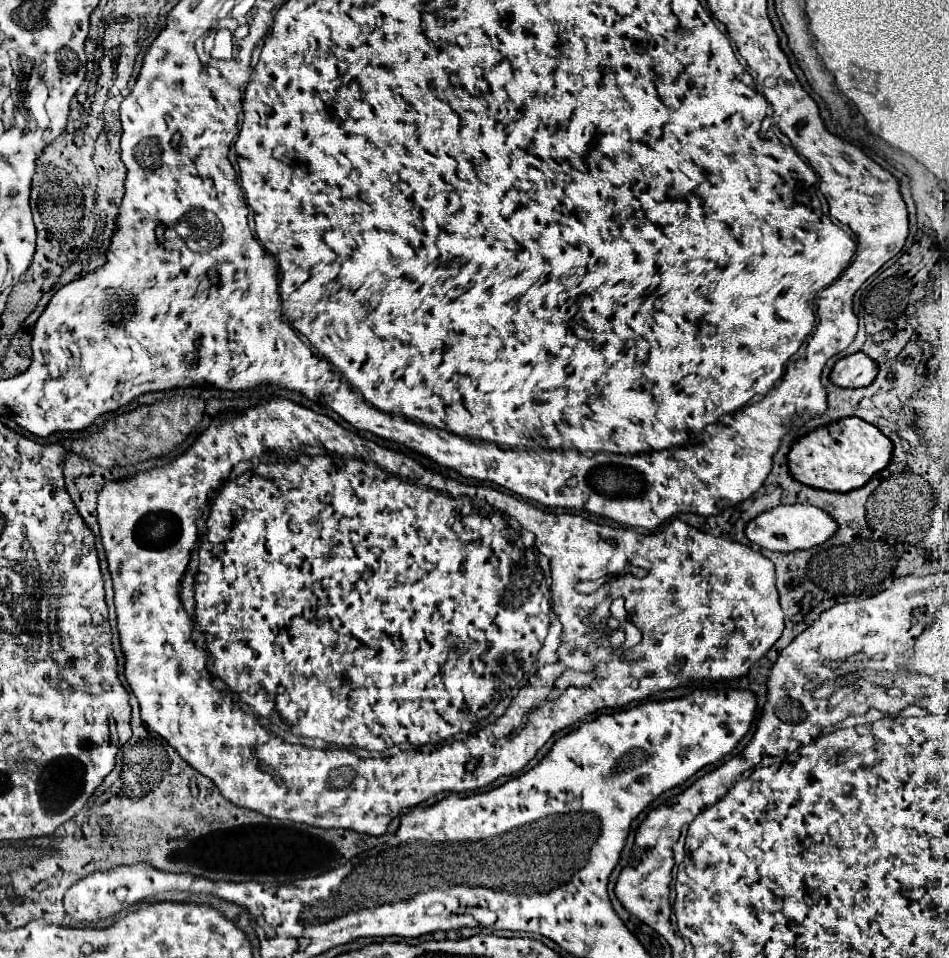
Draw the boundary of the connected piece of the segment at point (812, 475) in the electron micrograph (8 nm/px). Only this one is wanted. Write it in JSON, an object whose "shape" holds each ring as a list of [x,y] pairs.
{"shape":[[[845,417],[829,425],[817,427],[815,431],[797,439],[787,455],[787,465],[791,477],[807,487],[847,493],[865,485],[875,473],[885,469],[891,461],[891,453],[893,453],[893,443],[877,427],[869,425],[859,417]]]}

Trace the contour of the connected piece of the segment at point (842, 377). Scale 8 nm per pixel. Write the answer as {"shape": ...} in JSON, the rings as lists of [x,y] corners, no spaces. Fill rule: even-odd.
{"shape":[[[859,351],[835,363],[831,371],[831,381],[837,387],[867,387],[877,377],[877,371],[877,363]]]}

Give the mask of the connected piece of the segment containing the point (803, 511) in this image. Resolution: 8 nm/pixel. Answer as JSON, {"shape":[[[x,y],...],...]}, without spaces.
{"shape":[[[779,505],[757,515],[745,527],[745,535],[751,543],[769,551],[785,551],[785,553],[821,545],[833,535],[833,531],[835,531],[835,521],[825,511],[813,505]]]}

